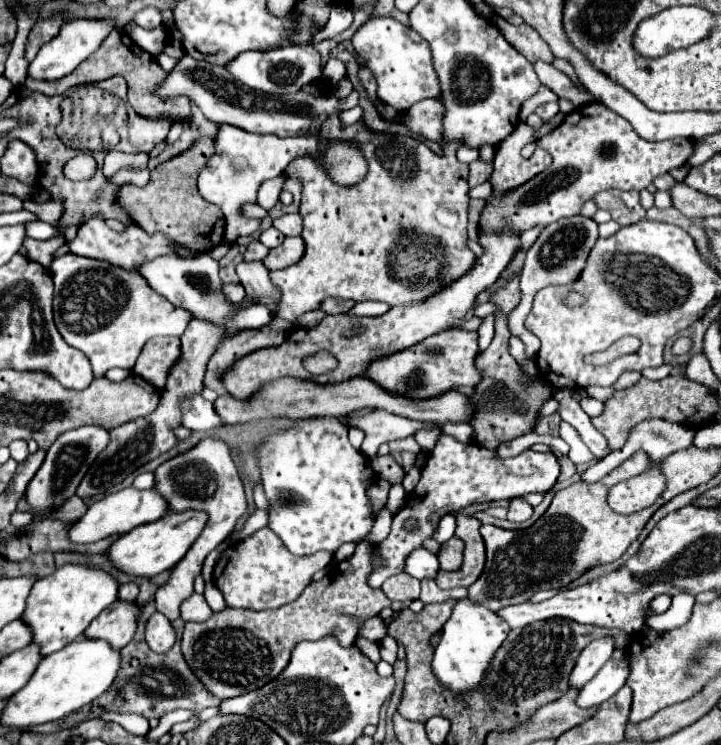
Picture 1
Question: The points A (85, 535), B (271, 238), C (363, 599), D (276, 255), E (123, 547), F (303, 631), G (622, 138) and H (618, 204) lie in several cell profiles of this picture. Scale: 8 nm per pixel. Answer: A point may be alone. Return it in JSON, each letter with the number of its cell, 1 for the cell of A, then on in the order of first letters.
{"A":1,"B":2,"C":3,"D":4,"E":5,"F":3,"G":6,"H":7}

